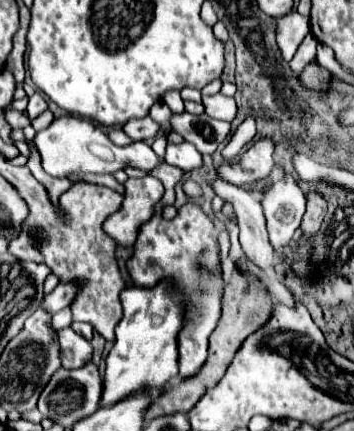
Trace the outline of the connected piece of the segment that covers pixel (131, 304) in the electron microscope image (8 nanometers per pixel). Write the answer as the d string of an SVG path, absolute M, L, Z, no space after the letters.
M169 281L151 289L125 287L125 291L121 291L123 319L115 327L117 341L105 361L107 369L103 377L103 395L99 407L111 407L113 403L123 401L137 391L161 391L173 377L179 375L177 333L183 323L183 307L181 299L173 293L175 289L169 285Z

